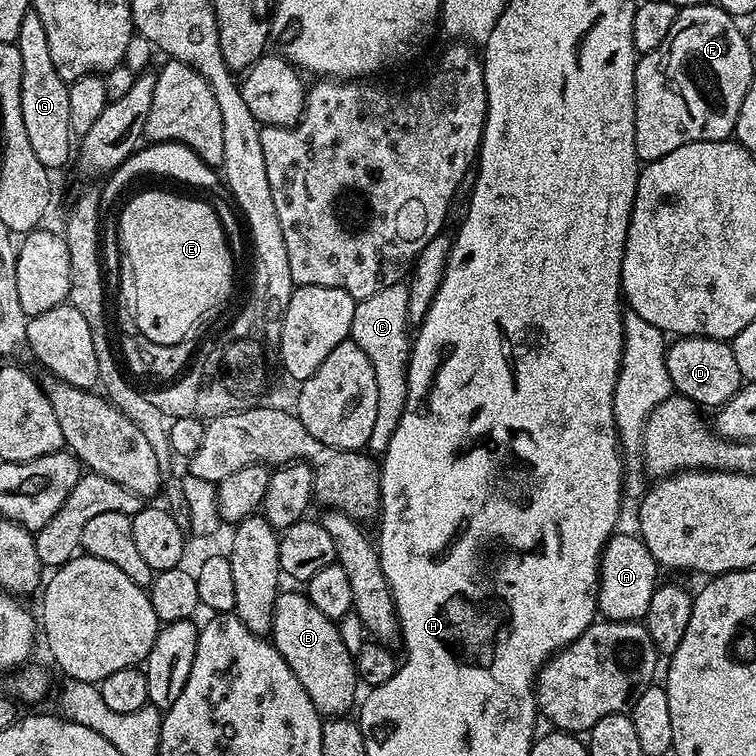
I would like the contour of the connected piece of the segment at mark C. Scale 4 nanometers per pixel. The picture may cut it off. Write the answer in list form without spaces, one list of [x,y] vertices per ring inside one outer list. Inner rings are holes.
[[[401,282],[370,294],[370,298],[359,301],[354,310],[354,322],[350,339],[370,358],[374,366],[374,378],[378,382],[378,418],[374,418],[374,430],[368,439],[367,451],[382,454],[398,430],[402,410],[408,393],[408,358],[410,355],[410,328],[408,332],[408,285]]]

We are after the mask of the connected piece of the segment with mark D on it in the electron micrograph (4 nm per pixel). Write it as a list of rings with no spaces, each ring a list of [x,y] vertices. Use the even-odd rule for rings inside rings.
[[[705,336],[676,338],[667,345],[665,358],[673,389],[688,400],[693,400],[697,406],[715,410],[734,398],[736,391],[742,387],[738,362],[734,362],[731,343]]]

